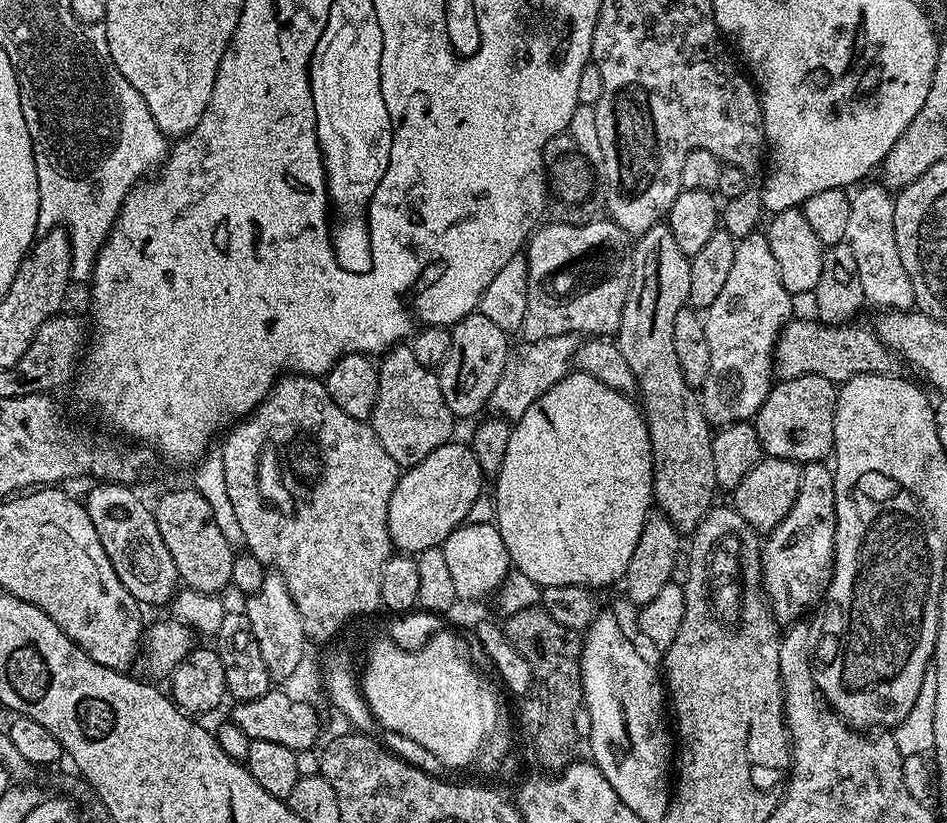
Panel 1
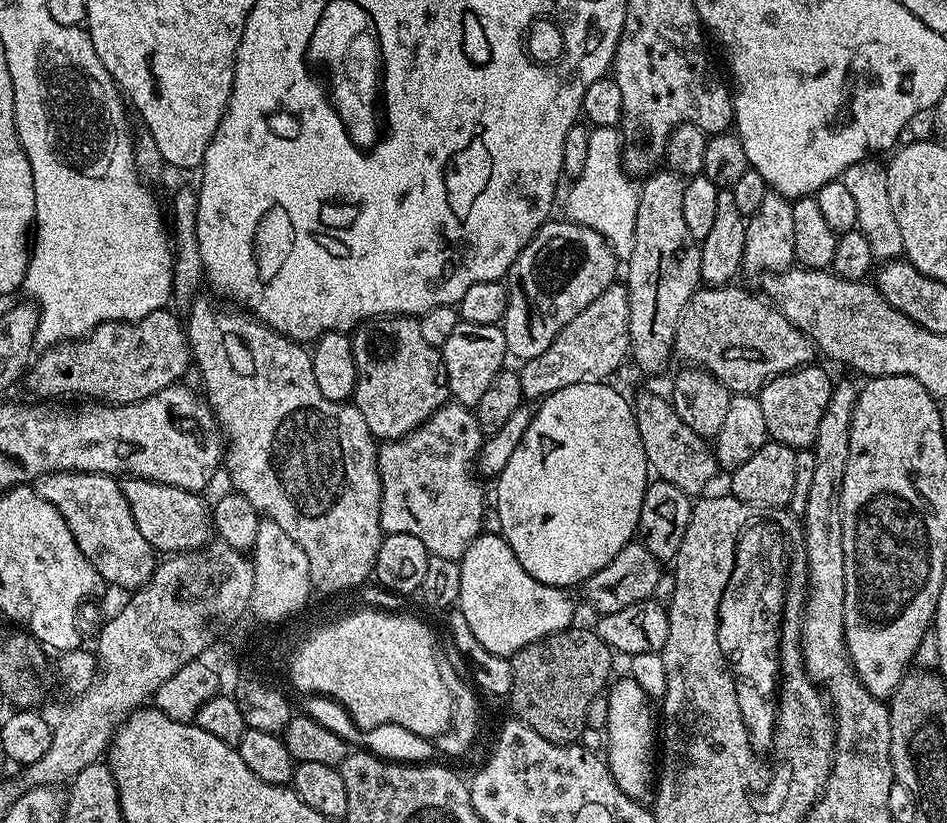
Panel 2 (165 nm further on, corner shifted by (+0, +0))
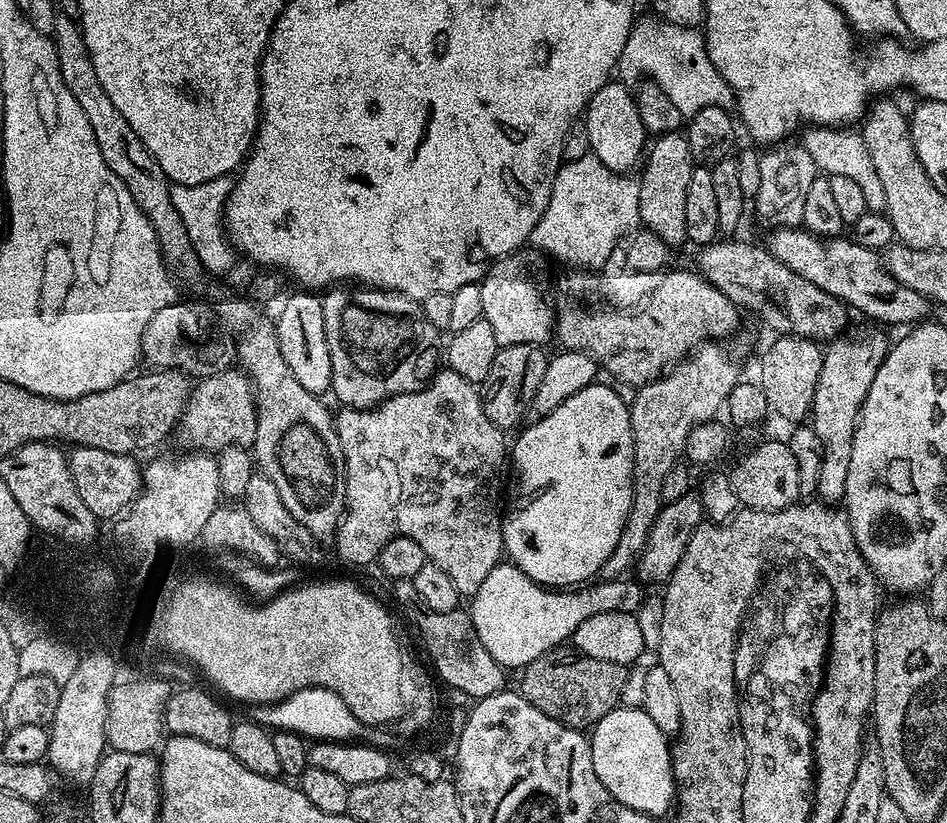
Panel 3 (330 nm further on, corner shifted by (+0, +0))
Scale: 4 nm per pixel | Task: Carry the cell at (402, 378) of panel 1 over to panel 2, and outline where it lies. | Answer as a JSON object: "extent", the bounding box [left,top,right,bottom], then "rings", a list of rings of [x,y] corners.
{"extent":[351,316,450,442],"rings":[[[377,316],[357,324],[351,333],[351,338],[354,362],[356,363],[356,389],[352,392],[352,400],[357,410],[362,414],[362,418],[366,418],[366,426],[372,431],[373,437],[375,437],[377,441],[387,442],[389,440],[401,440],[403,436],[410,434],[415,428],[425,424],[442,405],[449,403],[450,393],[448,391],[448,379],[444,373],[444,358],[441,349],[430,346],[430,342],[425,342],[424,339],[422,339],[419,319],[411,316]]]}

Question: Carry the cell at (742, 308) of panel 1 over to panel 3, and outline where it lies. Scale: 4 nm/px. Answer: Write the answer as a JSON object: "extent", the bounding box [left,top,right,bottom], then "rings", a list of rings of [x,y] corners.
{"extent":[754,143,818,229],"rings":[[[792,143],[773,144],[760,152],[762,179],[754,204],[757,218],[768,224],[769,229],[803,225],[802,206],[806,206],[806,190],[810,190],[810,185],[818,179],[818,169],[814,158],[810,158],[810,150],[806,150],[803,143]]]}

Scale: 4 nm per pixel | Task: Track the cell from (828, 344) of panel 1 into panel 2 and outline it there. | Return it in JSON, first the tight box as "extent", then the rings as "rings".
{"extent":[674,286,814,394],"rings":[[[701,286],[692,293],[678,322],[674,356],[714,374],[733,394],[756,394],[766,382],[811,365],[814,345],[771,303],[736,287]]]}

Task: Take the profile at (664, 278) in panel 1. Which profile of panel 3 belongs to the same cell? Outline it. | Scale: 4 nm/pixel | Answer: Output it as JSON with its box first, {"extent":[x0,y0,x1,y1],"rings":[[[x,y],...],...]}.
{"extent":[638,132,694,246],"rings":[[[671,132],[657,136],[651,141],[646,152],[644,173],[638,176],[640,185],[640,224],[647,231],[661,236],[669,246],[685,243],[686,237],[686,185],[690,183],[690,174],[694,167],[692,151],[687,135]]]}

